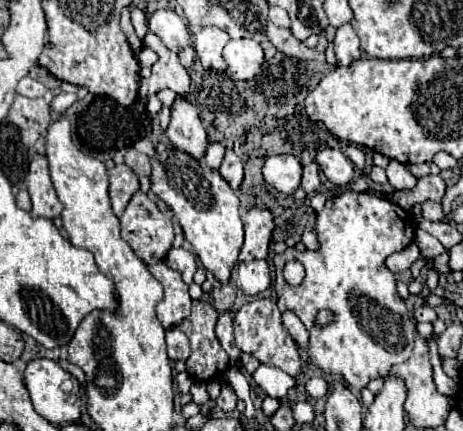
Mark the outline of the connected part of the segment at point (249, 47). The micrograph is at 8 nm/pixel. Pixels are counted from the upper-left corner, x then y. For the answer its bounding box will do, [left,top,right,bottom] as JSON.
[222,39,264,81]

